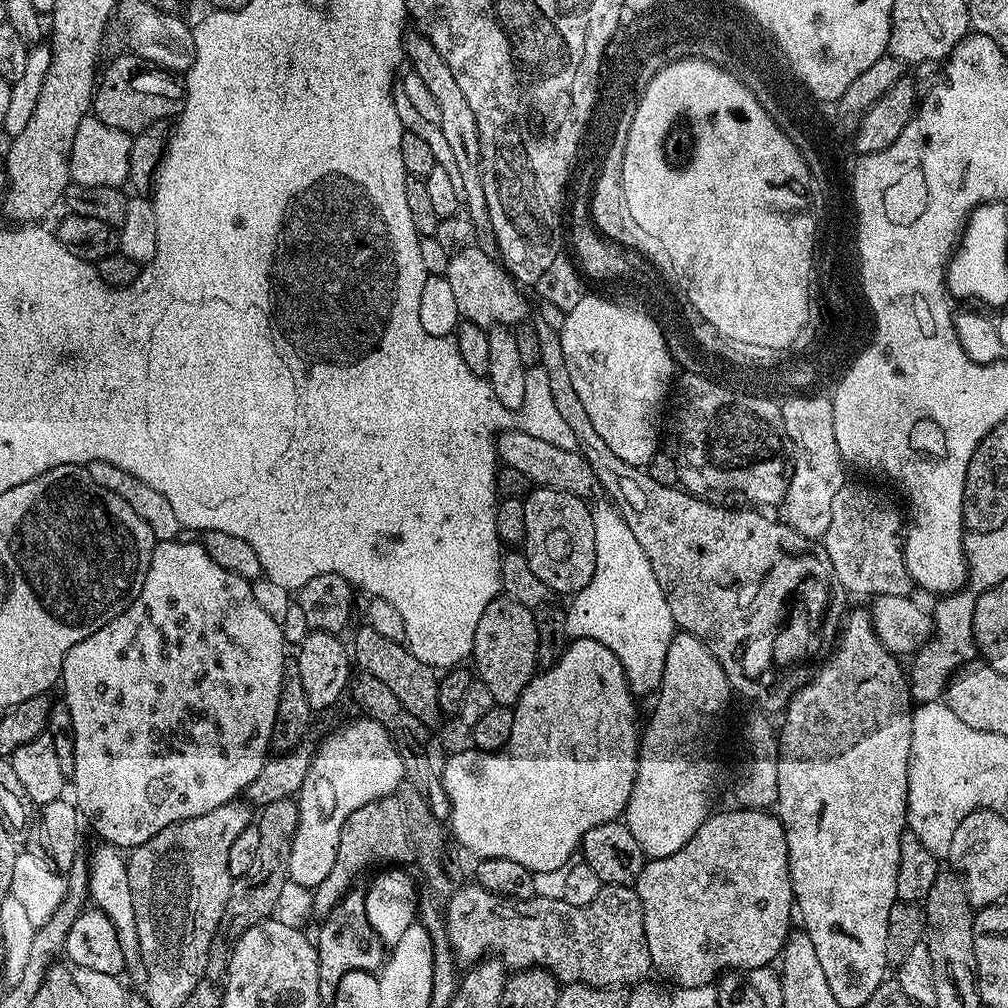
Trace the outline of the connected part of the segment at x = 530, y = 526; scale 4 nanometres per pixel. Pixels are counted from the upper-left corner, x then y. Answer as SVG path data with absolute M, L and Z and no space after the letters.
M553 488L531 489L529 496L523 497L526 510L526 534L522 551L524 561L546 582L553 594L581 592L594 578L594 518L589 501Z

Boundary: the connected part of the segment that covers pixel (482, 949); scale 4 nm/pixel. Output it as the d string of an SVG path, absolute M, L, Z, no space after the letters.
M468 882L463 887L452 892L447 897L448 910L443 913L444 924L448 930L449 944L452 953L455 956L457 965L471 966L478 960L483 960L489 954L495 954L504 961L505 969L519 970L522 968L544 968L556 977L561 985L565 984L589 984L595 988L620 988L627 986L635 986L645 979L647 972L653 971L652 959L650 958L650 950L646 946L646 930L644 929L644 915L642 914L642 902L638 898L635 887L626 884L606 884L603 885L598 894L598 898L594 898L592 904L586 906L570 906L562 900L555 900L554 898L542 898L534 895L529 900L515 900L514 898L506 898L494 894L490 890L486 890L481 884L475 882Z

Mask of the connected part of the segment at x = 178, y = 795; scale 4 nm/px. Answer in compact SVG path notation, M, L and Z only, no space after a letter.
M177 538L156 543L150 558L150 566L146 570L146 582L142 582L142 590L138 594L138 598L134 598L132 605L125 612L118 613L106 626L102 626L102 630L94 630L94 634L90 634L90 638L82 638L82 642L78 642L78 646L70 646L70 654L66 654L64 665L60 671L62 688L64 684L62 703L70 710L70 722L74 722L74 774L70 778L70 788L71 791L72 788L76 791L74 803L79 809L79 815L85 821L88 819L92 823L93 830L100 835L99 839L103 843L111 844L113 848L121 850L131 850L142 846L146 842L150 842L150 838L154 838L154 834L158 834L166 826L170 826L174 822L198 818L202 814L210 814L210 810L218 810L218 806L229 804L250 786L250 782L254 782L254 778L258 778L258 774L263 770L265 762L268 761L270 749L272 748L274 718L278 714L278 698L280 697L282 678L284 677L286 653L284 653L284 632L280 628L283 628L281 621L270 618L270 614L266 614L266 610L262 610L262 606L258 606L249 581L238 578L238 574L230 574L230 570L222 570L222 566L218 566L218 562L214 562L214 558L210 558L210 554L204 548L203 543L187 544L184 538Z

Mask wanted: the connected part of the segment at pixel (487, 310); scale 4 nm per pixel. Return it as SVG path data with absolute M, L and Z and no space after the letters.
M477 246L459 248L451 253L448 257L446 277L450 282L461 321L476 323L487 330L497 326L515 326L529 315L530 307L528 308L523 294L520 293L523 291L509 276L507 269Z

